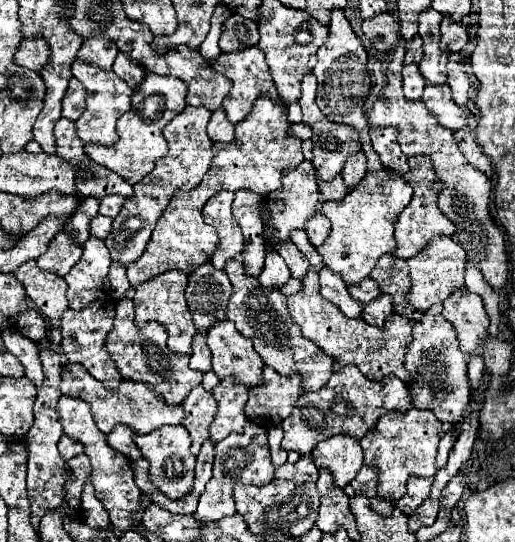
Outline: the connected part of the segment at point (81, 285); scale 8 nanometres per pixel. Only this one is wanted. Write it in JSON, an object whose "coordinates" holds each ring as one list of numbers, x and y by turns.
{"coordinates":[[91,236,83,244,81,260,65,276,70,308,73,308,73,310,85,308,93,300,103,298,105,294,111,292,109,278,107,278,111,262,113,260,111,260,109,250,107,250,103,240]]}

